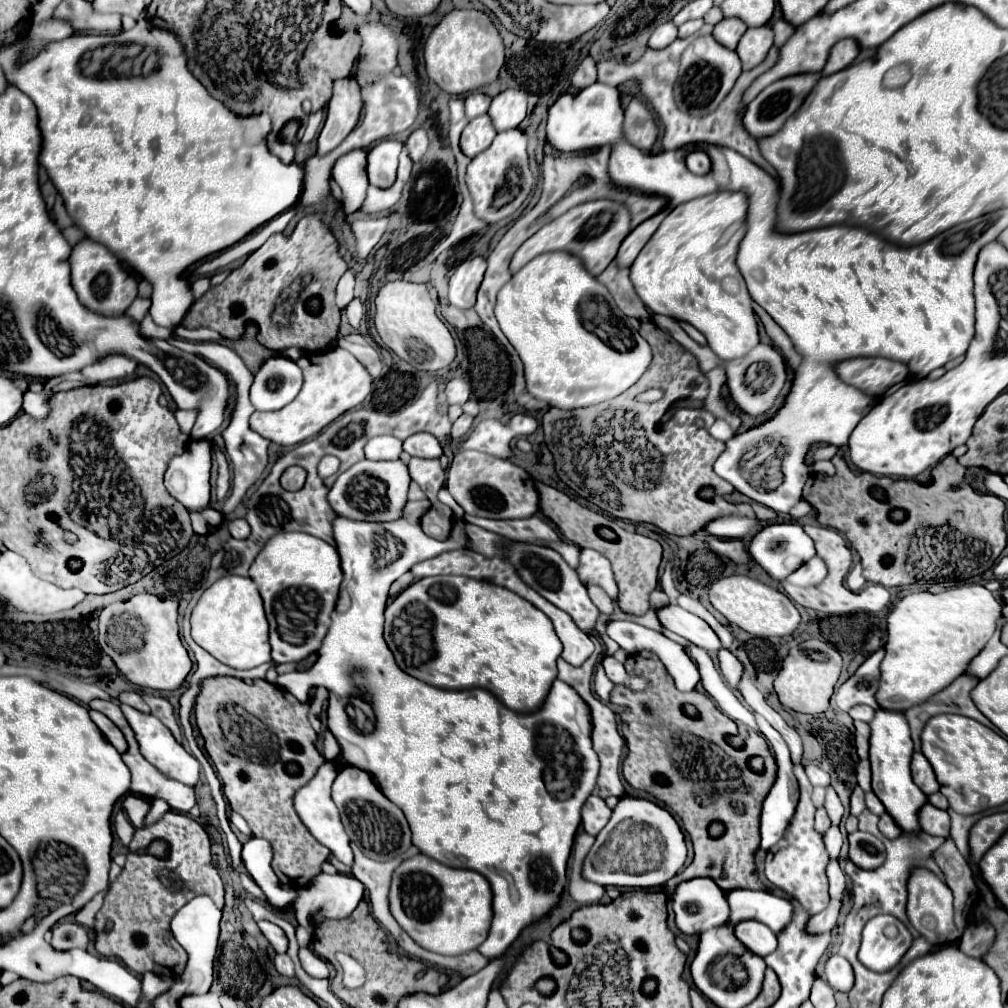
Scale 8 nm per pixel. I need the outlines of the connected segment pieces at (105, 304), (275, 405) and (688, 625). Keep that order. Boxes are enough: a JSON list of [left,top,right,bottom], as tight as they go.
[[71,239,137,317],[251,355,303,411],[657,605,721,653]]

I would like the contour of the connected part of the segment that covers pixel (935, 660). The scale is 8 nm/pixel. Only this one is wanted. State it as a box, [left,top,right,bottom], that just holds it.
[877,583,1003,711]

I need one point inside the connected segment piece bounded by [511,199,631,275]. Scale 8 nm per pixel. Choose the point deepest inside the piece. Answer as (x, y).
(593, 231)

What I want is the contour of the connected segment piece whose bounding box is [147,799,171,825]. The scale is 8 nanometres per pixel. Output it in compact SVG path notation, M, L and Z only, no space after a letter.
M155 799L155 801L151 801L151 813L147 815L147 825L151 825L151 823L155 823L157 819L161 819L167 811L169 811L171 807L165 803L165 801L161 801L161 799Z

